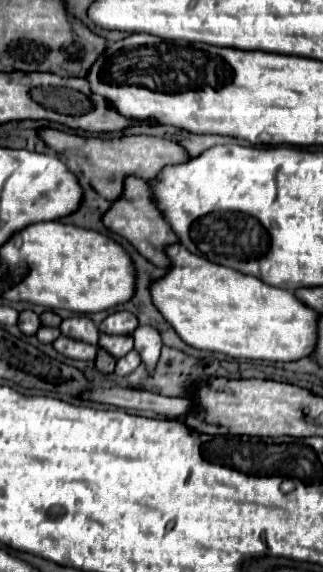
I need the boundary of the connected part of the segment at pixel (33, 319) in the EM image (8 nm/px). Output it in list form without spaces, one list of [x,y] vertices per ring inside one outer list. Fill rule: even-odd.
[[[22,310],[22,312],[20,312],[20,318],[18,318],[18,328],[20,328],[24,334],[28,334],[28,336],[36,334],[38,328],[40,328],[40,318],[38,318],[38,314],[32,312],[32,310]]]

